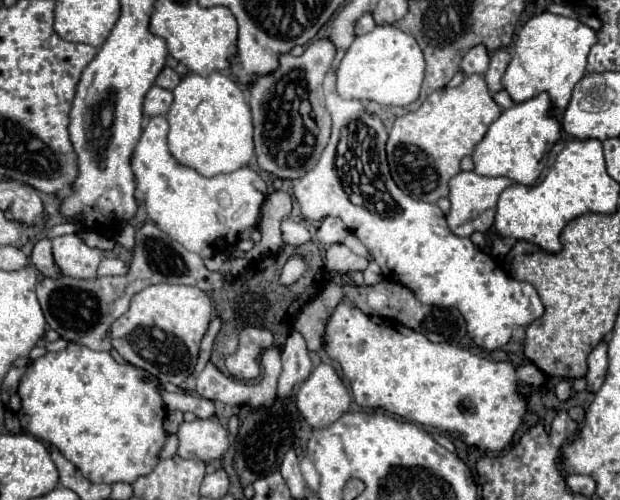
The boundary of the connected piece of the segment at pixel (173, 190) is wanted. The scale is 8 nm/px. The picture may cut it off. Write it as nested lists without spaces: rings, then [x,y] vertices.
[[[162,115],[150,117],[140,135],[140,141],[134,149],[134,155],[132,155],[132,171],[136,177],[136,189],[142,191],[142,195],[144,195],[144,207],[146,207],[148,217],[158,227],[162,227],[162,231],[166,231],[166,235],[170,235],[174,241],[182,243],[182,247],[186,247],[188,251],[198,253],[202,259],[212,257],[218,251],[232,247],[234,243],[250,239],[252,231],[258,227],[260,207],[266,197],[262,191],[262,189],[266,189],[266,183],[262,181],[262,177],[256,171],[252,171],[250,167],[242,167],[228,175],[202,177],[192,167],[186,167],[172,157],[172,153],[166,145],[166,135],[168,135],[166,117],[162,117]]]

